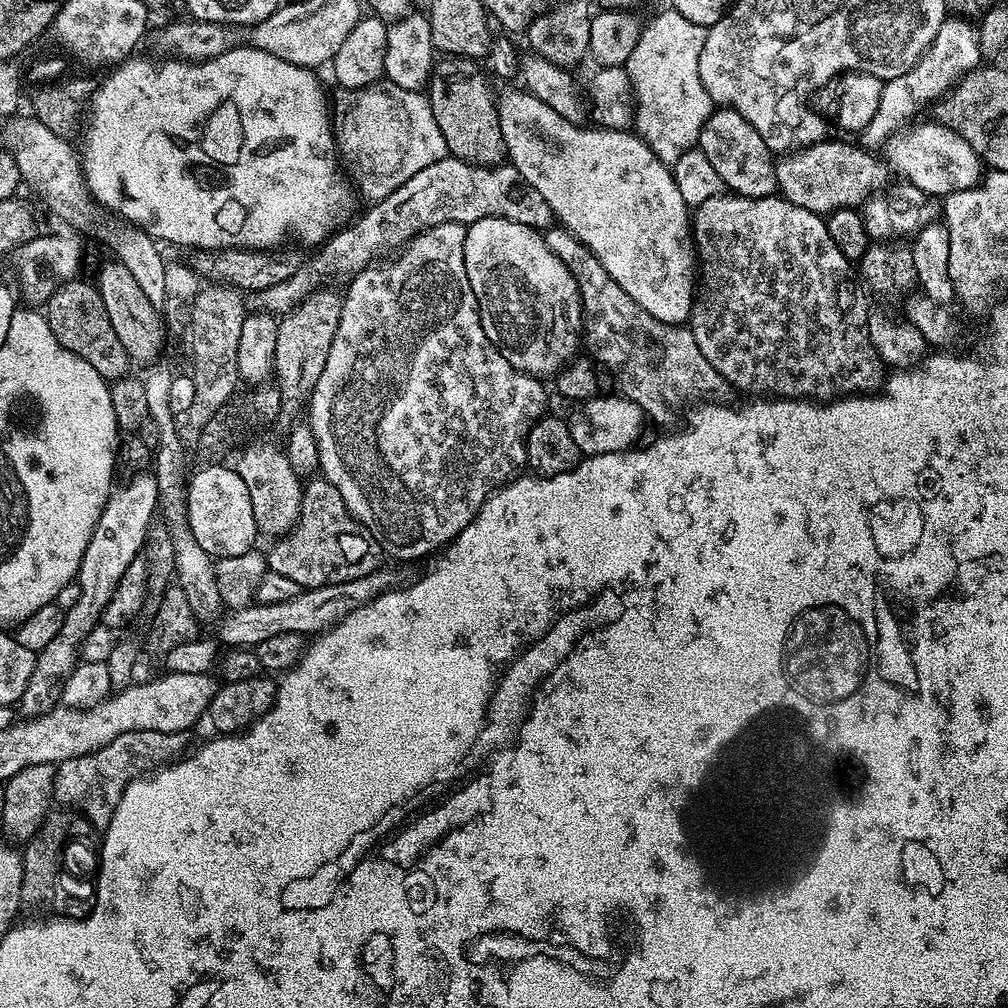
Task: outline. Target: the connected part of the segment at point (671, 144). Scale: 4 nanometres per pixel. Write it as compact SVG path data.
M674 10L667 11L658 13L652 21L648 20L643 25L638 44L623 68L628 72L632 83L635 131L654 150L659 160L671 166L685 150L699 141L702 126L714 111L714 105L698 72L698 60L708 37L708 29L690 22L690 18L682 18L682 14Z

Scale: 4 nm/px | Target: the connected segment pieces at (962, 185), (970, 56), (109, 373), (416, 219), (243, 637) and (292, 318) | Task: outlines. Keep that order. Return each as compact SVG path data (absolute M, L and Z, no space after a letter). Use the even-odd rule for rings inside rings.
M935 122L915 124L895 132L882 145L883 159L895 175L896 172L900 175L897 177L918 186L918 190L922 190L929 198L943 198L951 192L966 190L979 183L978 172L982 169L982 160L970 142L966 142L966 138Z
M945 18L938 34L930 42L916 65L893 80L883 81L883 86L920 86L920 98L916 100L916 109L920 110L940 99L961 76L975 68L981 67L982 57L979 54L979 34L977 25L968 18Z
M77 278L58 285L46 301L46 315L50 330L54 330L54 338L58 338L70 354L78 354L82 362L94 366L103 380L113 382L129 375L130 361L126 346L122 346L118 333L110 323L110 314L106 314L102 294L95 283L87 284L83 278Z
M451 154L421 170L408 182L403 182L389 197L373 203L368 210L369 212L364 212L357 218L356 224L349 223L341 227L324 241L319 252L321 251L320 260L326 267L333 268L336 272L348 272L347 274L361 272L381 254L403 247L419 232L425 232L427 228L433 228L442 222L458 222L467 226L482 218L506 218L522 226L544 230L554 220L550 206L546 206L546 198L542 198L542 194L538 194L538 190L534 190L534 186L530 186L530 182L526 182L526 178L522 178L522 174L518 174L518 170L510 162L501 162L495 166L471 164Z
M365 578L351 580L345 584L327 584L321 588L310 588L302 590L294 598L278 602L277 605L251 602L245 608L225 611L219 617L220 625L217 626L215 635L221 645L243 649L251 649L272 635L296 634L303 638L311 637L337 624L346 613L353 612L355 608L368 603L374 595L372 582L371 579Z
M330 288L313 289L292 312L278 320L278 336L273 358L274 376L281 390L283 403L290 406L311 395L329 358L330 346L341 321L343 297Z

